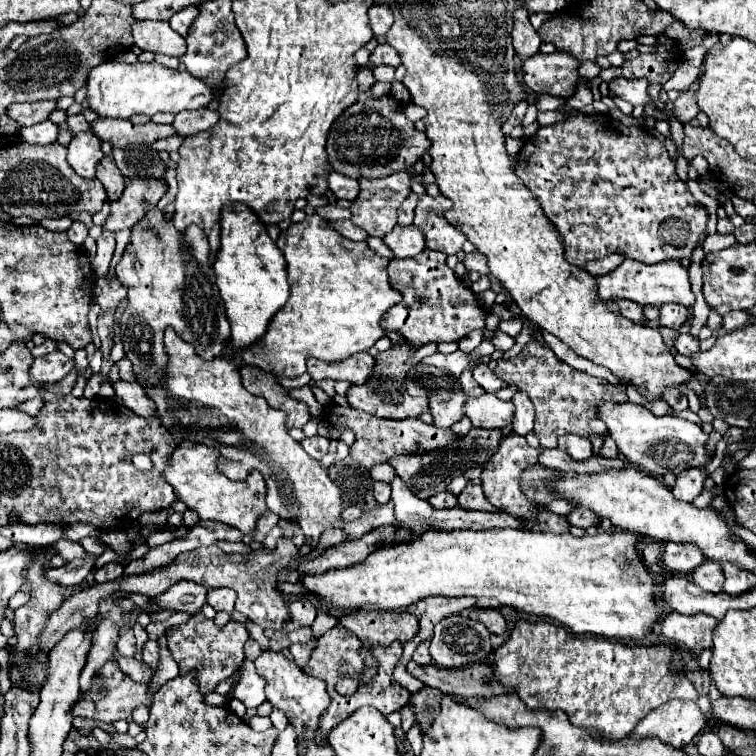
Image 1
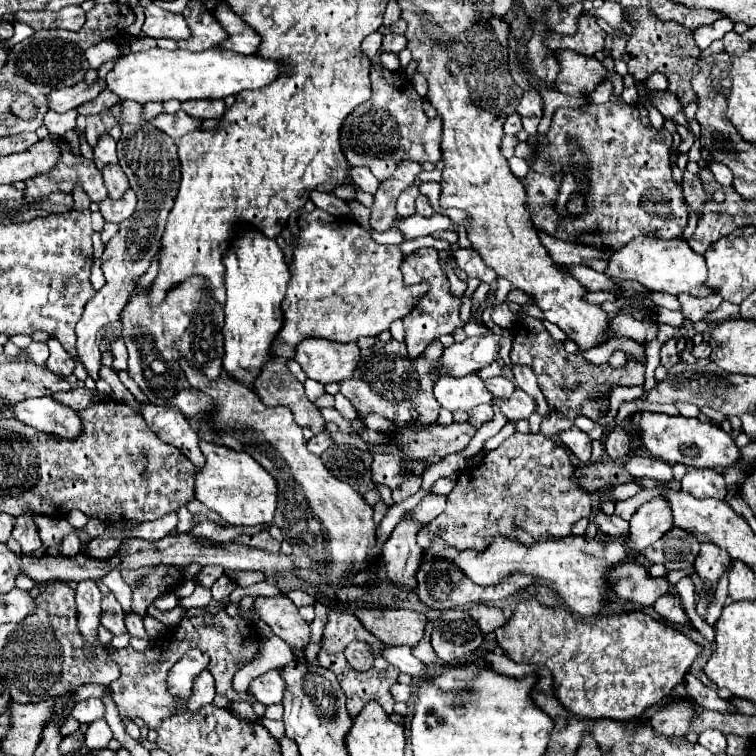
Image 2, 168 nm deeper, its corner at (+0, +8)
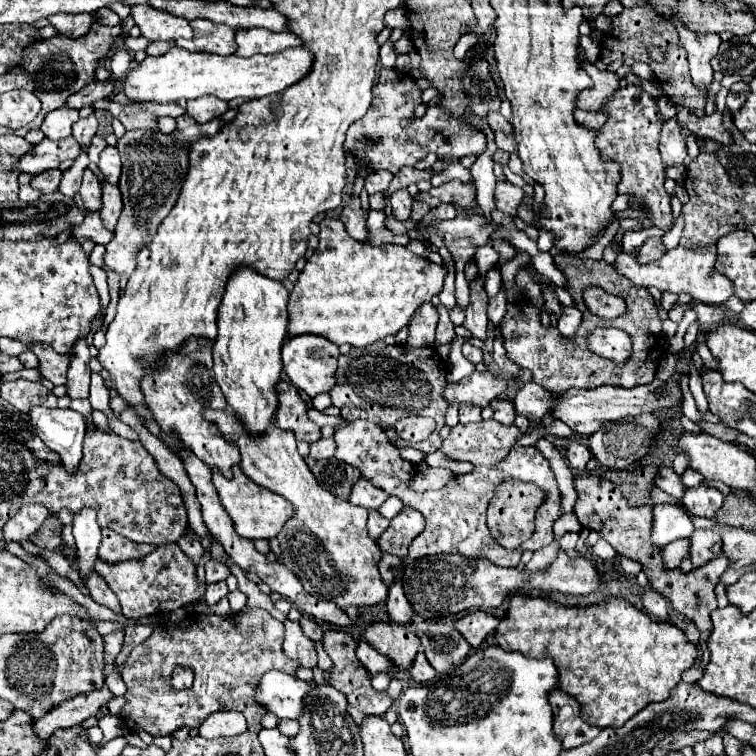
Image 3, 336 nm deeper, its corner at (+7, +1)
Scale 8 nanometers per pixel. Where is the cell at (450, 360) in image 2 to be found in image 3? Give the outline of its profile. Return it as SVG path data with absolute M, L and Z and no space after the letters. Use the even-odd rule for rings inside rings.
M464 343L462 351L464 351L464 357L466 357L468 361L472 361L474 365L476 365L476 363L482 363L482 361L484 361L484 357L482 357L482 349L478 349L478 347L470 345L470 343Z

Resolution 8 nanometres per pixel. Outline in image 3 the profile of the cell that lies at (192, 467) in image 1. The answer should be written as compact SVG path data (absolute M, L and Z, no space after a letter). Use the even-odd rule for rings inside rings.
M233 467L234 477L226 479L218 469L212 469L214 475L214 487L218 491L220 503L224 503L226 513L230 513L230 519L234 523L234 529L240 537L248 537L248 539L270 539L276 537L276 533L280 531L280 527L284 525L286 519L290 519L294 515L292 505L288 505L288 501L260 485L256 485L250 477L246 477L240 467Z

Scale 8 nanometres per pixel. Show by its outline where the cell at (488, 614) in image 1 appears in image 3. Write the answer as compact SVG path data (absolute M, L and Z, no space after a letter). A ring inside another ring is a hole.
M472 611L458 619L454 627L466 637L466 641L476 649L486 635L490 635L498 627L498 617L486 613L486 611Z

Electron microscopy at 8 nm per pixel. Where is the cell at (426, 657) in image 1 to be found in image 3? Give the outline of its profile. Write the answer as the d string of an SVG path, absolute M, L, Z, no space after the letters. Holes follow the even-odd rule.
M420 651L420 653L416 655L416 659L414 659L412 667L410 667L410 675L412 675L412 679L414 679L416 683L424 685L424 683L432 681L438 673L432 669L432 665L428 665L428 659L426 659L426 657L424 657L424 653Z

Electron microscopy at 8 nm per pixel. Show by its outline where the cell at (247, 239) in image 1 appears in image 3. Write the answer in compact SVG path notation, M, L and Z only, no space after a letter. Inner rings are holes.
M240 265L226 283L224 299L218 307L218 335L214 341L216 381L250 433L262 433L274 419L278 399L274 385L280 381L280 347L288 325L288 291L280 281L262 277L252 267Z

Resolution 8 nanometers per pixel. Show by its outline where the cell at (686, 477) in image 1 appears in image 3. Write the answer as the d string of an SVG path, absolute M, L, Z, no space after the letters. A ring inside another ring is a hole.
M706 483L690 487L682 495L684 507L696 517L714 517L722 501L724 501L724 495L716 487L710 487Z

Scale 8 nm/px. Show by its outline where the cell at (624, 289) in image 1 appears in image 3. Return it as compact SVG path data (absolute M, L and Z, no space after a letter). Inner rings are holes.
M714 245L706 247L706 249L698 249L698 251L676 247L672 251L666 251L660 259L650 261L646 265L638 263L632 253L620 251L614 261L614 269L616 269L616 273L628 277L638 287L656 287L662 293L668 291L668 293L676 293L676 295L686 293L692 299L698 299L702 303L718 305L718 303L732 297L732 281L728 281L724 275L712 273L714 261L716 261L716 247Z

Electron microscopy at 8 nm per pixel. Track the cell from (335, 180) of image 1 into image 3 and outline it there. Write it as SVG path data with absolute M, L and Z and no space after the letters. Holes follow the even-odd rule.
M376 171L376 173L370 173L370 175L364 179L364 189L368 191L368 195L386 191L390 179L392 179L392 173L388 173L388 171Z

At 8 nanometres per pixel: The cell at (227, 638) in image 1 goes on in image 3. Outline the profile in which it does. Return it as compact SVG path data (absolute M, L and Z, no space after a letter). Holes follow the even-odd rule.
M250 609L244 615L238 615L238 623L236 617L226 619L220 615L190 615L178 623L158 625L154 633L142 643L142 651L138 653L138 645L136 645L128 655L128 659L124 661L122 679L128 691L124 695L126 705L122 707L120 717L124 719L130 731L144 729L150 735L172 735L178 727L192 729L202 725L202 721L214 711L240 711L248 721L248 729L252 733L258 733L262 729L260 717L266 713L254 701L254 687L258 679L270 669L280 669L288 675L294 675L296 669L300 667L296 661L284 657L282 639L284 639L284 625L264 609ZM174 665L190 665L194 669L194 685L190 689L174 691L170 687L168 679Z

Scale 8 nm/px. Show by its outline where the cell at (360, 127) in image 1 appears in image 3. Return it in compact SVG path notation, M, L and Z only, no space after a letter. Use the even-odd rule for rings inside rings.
M382 69L378 73L378 83L372 87L372 93L374 99L368 113L350 125L344 141L346 157L352 157L358 165L368 167L370 171L386 169L390 173L396 173L406 165L414 167L414 163L424 159L428 153L436 153L438 157L452 155L458 159L464 155L478 157L480 153L484 153L486 135L466 125L464 121L450 117L444 109L440 109L434 103L428 107L422 119L412 119L414 109L422 103L422 91L410 75L400 73L396 69ZM404 119L408 121L406 127L402 127Z

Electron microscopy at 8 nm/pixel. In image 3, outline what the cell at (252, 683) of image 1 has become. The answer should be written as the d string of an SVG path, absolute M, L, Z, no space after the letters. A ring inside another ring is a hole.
M268 671L256 685L256 701L276 717L296 719L302 713L302 697L308 695L310 685L280 671Z

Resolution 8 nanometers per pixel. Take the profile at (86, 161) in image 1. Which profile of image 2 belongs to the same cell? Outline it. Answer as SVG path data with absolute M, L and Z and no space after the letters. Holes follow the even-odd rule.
M103 134L99 138L99 144L93 148L95 154L95 164L99 166L99 170L107 164L117 164L117 150L115 150L115 140L109 134Z

